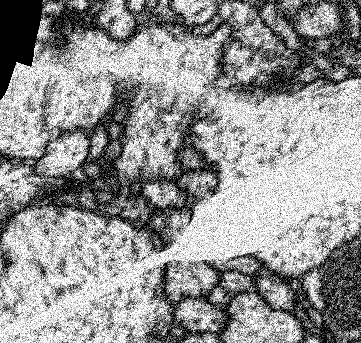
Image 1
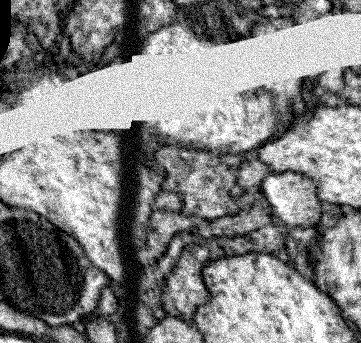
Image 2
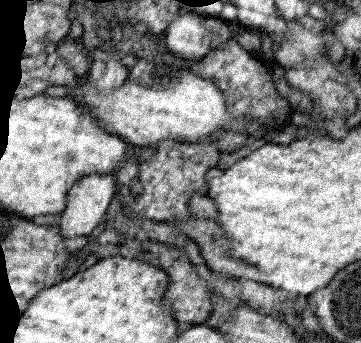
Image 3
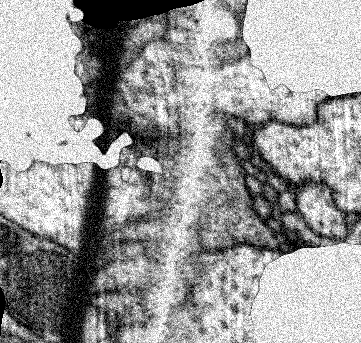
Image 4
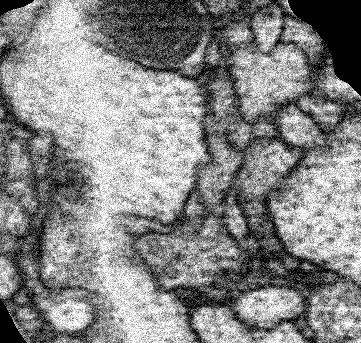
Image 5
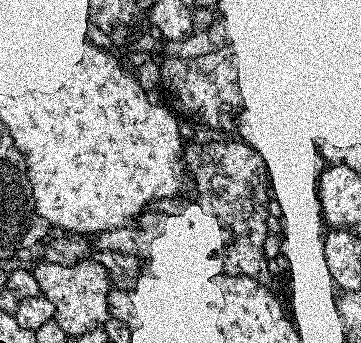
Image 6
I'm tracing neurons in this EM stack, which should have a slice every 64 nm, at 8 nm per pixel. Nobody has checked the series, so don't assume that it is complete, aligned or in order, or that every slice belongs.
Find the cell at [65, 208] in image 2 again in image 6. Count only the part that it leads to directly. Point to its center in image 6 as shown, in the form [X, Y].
[69, 100]

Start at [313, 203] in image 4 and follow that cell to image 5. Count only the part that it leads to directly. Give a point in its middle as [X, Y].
[263, 308]

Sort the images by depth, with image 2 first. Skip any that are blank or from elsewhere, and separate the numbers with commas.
2, 3, 5, 1, 6, 4

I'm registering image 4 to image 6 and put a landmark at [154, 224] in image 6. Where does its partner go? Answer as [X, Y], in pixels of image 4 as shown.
[139, 250]

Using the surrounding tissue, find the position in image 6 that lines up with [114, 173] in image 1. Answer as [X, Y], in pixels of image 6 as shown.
[269, 244]

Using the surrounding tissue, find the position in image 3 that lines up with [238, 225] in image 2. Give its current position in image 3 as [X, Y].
[132, 228]

